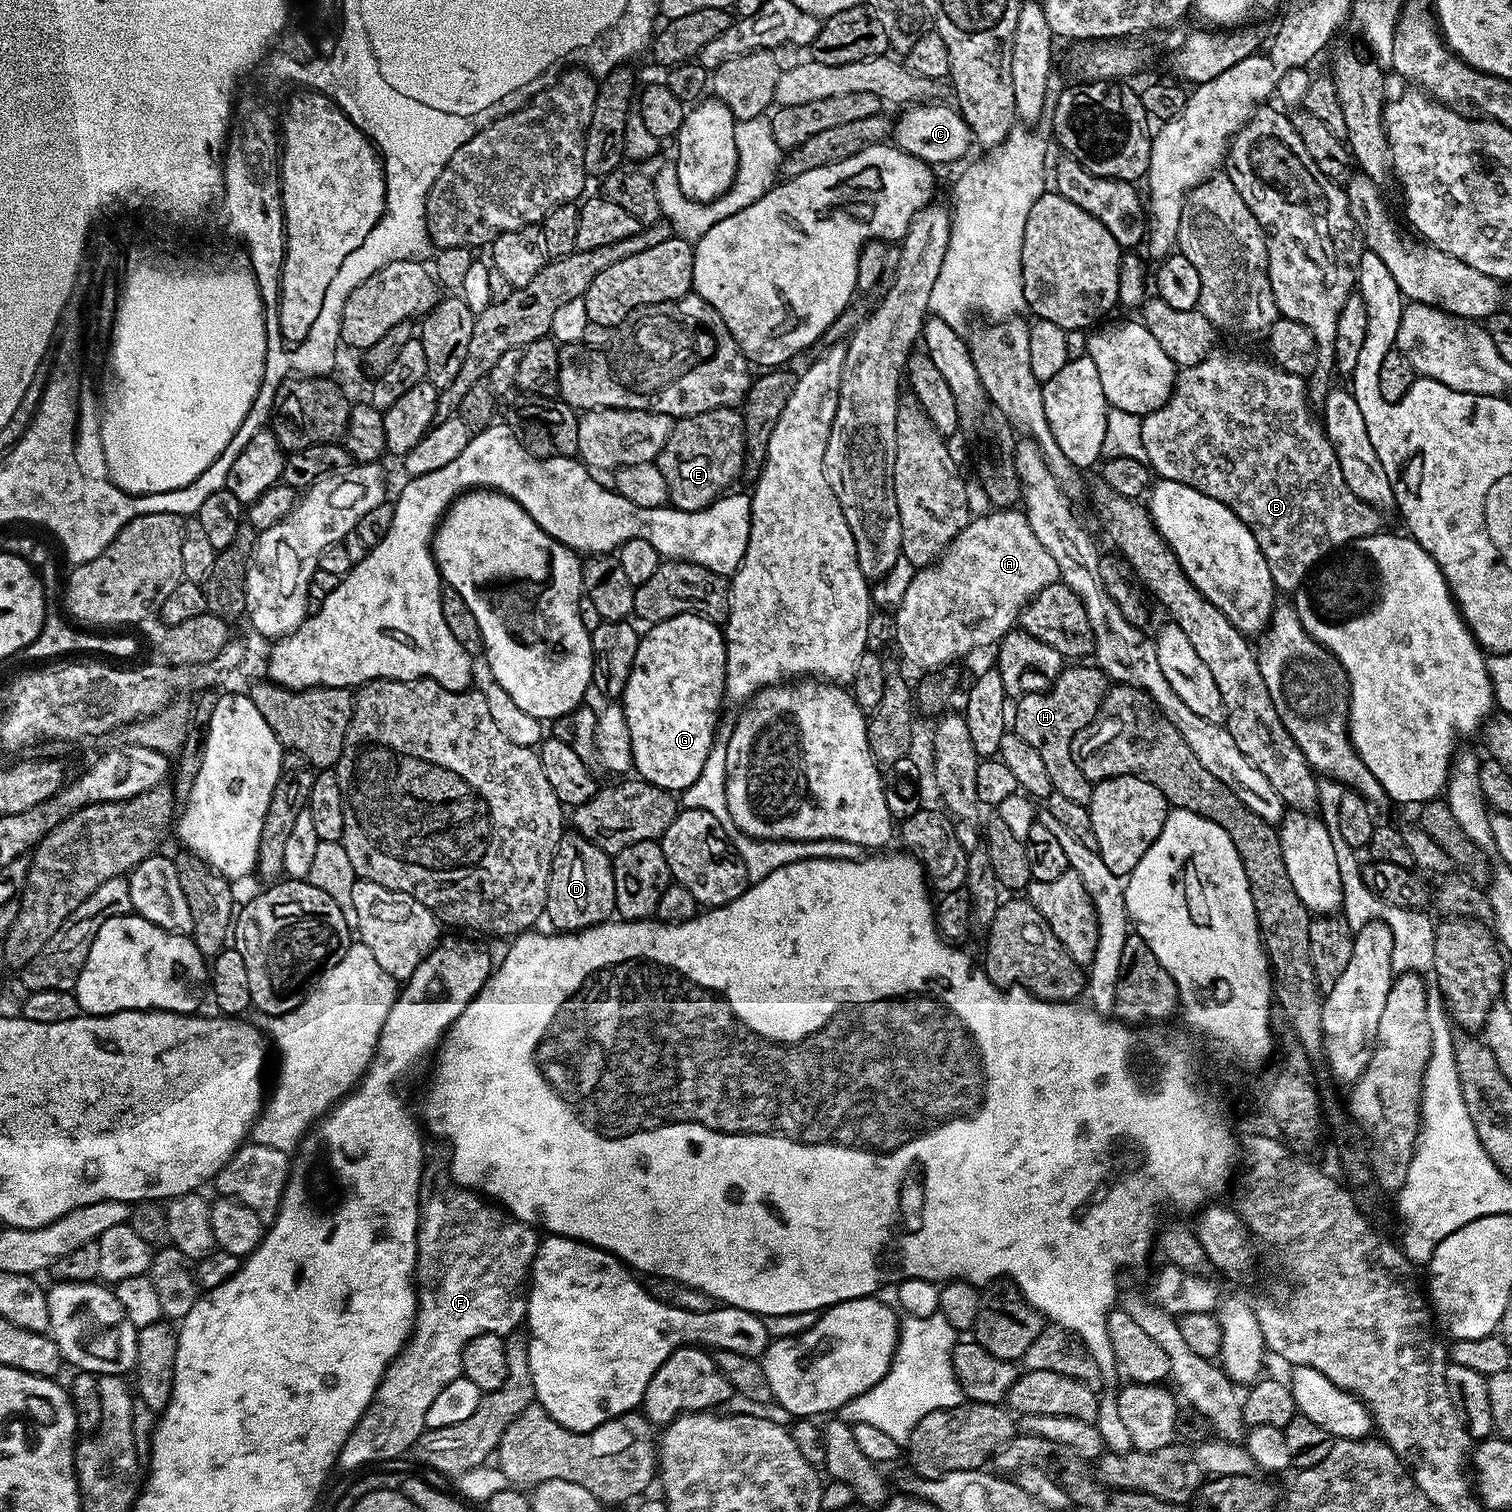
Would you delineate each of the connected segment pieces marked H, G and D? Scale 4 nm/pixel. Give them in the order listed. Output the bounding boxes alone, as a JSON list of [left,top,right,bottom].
[[1014,662,1110,804],[622,613,726,794],[546,830,615,933]]

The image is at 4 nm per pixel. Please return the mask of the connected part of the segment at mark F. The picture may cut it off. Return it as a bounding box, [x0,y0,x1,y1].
[338,1159,538,1472]

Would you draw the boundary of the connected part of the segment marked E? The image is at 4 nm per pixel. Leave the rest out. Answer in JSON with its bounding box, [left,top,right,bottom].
[654,407,747,512]

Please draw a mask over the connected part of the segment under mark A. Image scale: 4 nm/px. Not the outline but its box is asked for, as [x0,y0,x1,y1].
[894,508,1061,671]

